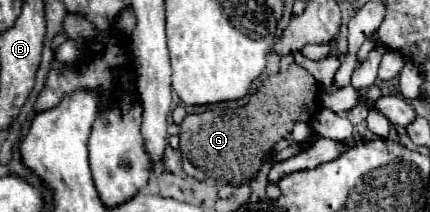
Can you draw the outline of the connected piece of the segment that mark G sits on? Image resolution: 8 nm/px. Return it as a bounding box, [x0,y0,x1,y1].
[181,64,317,186]

